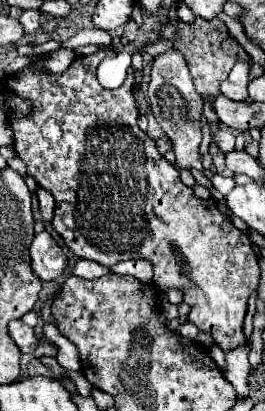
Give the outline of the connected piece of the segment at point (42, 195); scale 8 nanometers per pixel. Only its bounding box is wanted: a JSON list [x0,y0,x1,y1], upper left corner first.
[36,188,54,222]

